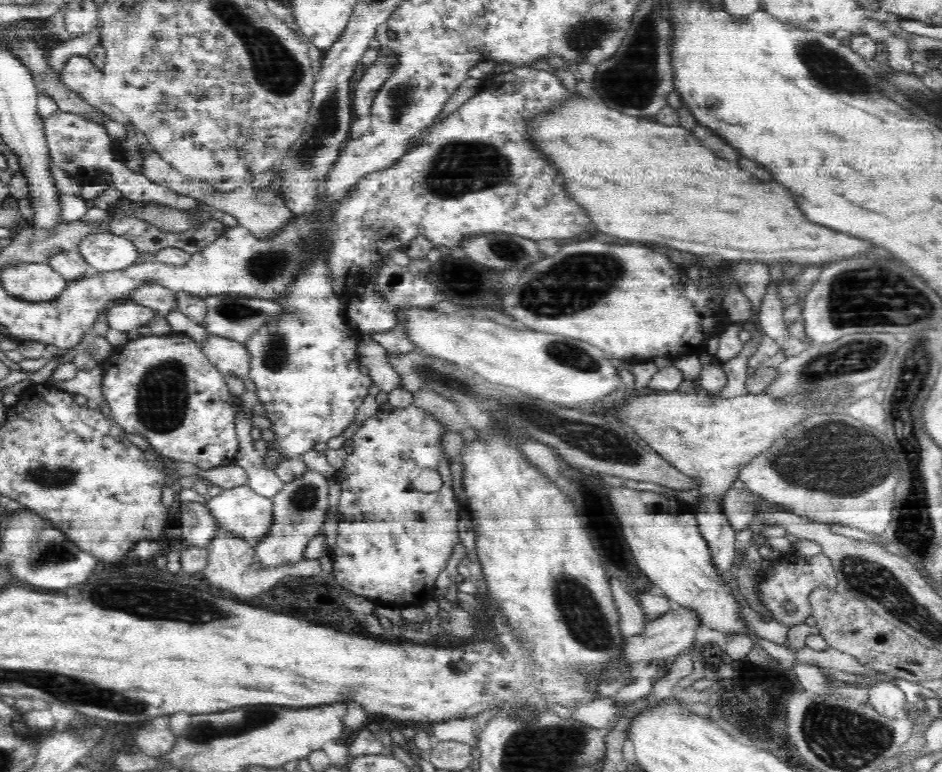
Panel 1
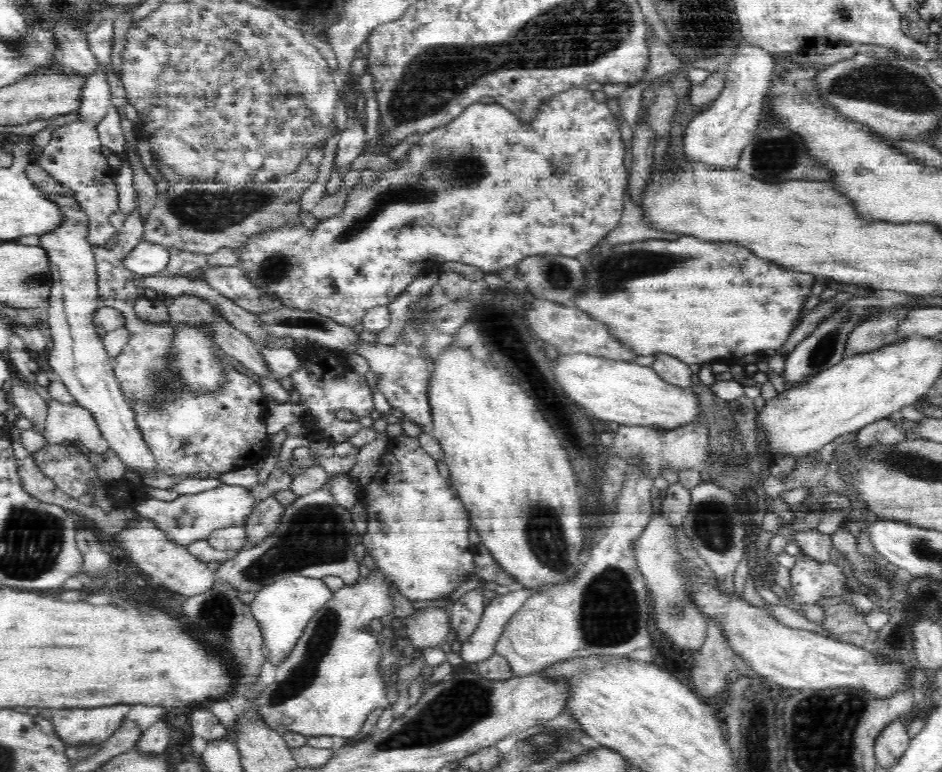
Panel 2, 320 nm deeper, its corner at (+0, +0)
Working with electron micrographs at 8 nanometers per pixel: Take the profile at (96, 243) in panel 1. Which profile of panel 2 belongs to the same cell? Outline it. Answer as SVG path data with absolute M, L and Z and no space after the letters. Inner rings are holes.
M142 240L134 246L131 254L123 260L123 265L136 276L163 274L170 261L169 248Z

